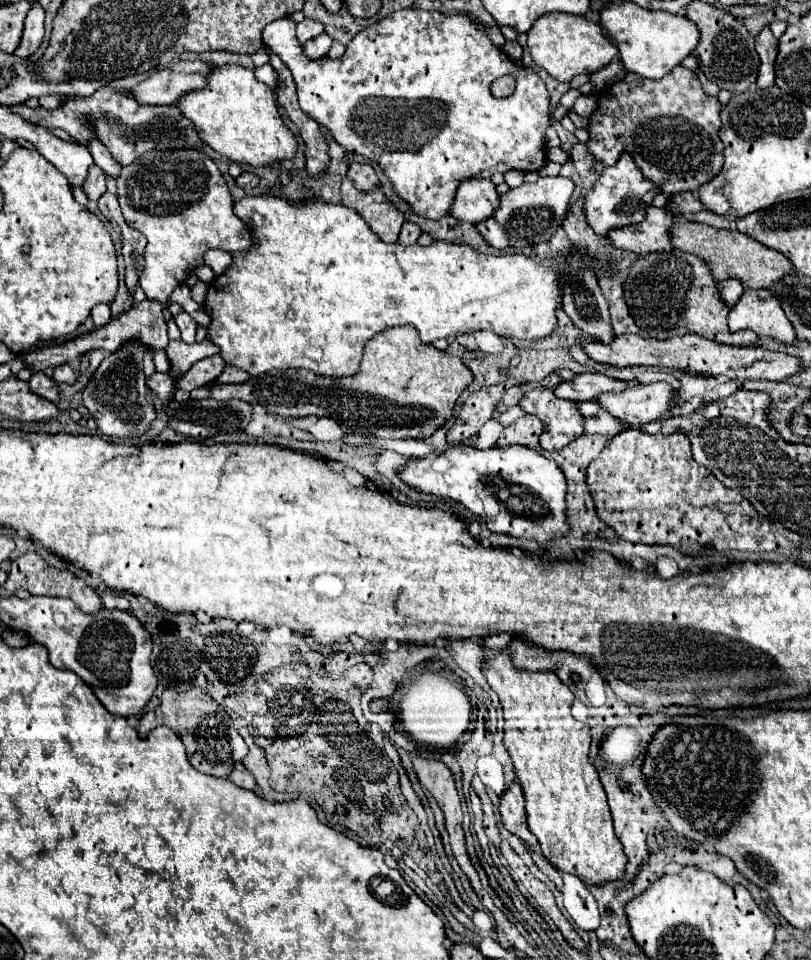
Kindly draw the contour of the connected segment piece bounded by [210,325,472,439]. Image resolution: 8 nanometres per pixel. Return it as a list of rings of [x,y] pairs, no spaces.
[[[412,325],[392,327],[372,337],[364,347],[360,371],[352,377],[322,377],[308,369],[286,369],[268,371],[260,377],[252,377],[246,383],[210,383],[210,397],[214,399],[246,399],[248,403],[260,403],[268,413],[290,417],[332,417],[344,433],[378,439],[428,439],[438,427],[442,427],[454,413],[456,399],[472,383],[472,371],[458,357],[450,357],[446,351],[436,349],[420,341],[418,331]]]

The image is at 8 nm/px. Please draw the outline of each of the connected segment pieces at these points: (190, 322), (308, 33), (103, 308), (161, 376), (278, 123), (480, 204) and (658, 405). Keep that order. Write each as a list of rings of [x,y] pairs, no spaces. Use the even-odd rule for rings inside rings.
[[[180,311],[176,317],[174,317],[180,333],[182,333],[182,341],[184,343],[194,343],[194,335],[196,335],[196,321],[186,313],[186,311]]]
[[[304,19],[304,21],[298,23],[298,27],[296,27],[296,33],[298,33],[298,41],[300,41],[300,43],[306,43],[308,39],[320,35],[322,31],[324,31],[324,25],[322,25],[320,21],[316,21],[316,19]]]
[[[96,305],[94,309],[92,309],[92,321],[94,321],[94,327],[104,327],[104,325],[108,325],[108,321],[112,319],[112,313],[110,313],[110,307],[108,305]]]
[[[156,373],[152,377],[146,377],[146,387],[160,397],[162,403],[168,403],[174,395],[174,381],[168,373]]]
[[[214,65],[204,89],[194,89],[176,101],[176,107],[188,117],[200,139],[214,151],[254,167],[292,159],[298,143],[278,115],[274,91],[256,81],[254,71],[242,65]]]
[[[466,179],[458,185],[448,213],[460,221],[478,223],[488,219],[496,207],[498,193],[490,179]]]
[[[668,383],[634,385],[618,393],[602,393],[594,401],[612,417],[626,421],[630,427],[664,419],[674,409],[674,391]]]

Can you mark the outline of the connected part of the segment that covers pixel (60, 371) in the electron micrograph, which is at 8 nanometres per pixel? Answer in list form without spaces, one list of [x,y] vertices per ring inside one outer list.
[[[60,365],[60,367],[54,369],[52,379],[56,383],[68,383],[68,385],[72,385],[76,381],[76,371],[70,365]]]

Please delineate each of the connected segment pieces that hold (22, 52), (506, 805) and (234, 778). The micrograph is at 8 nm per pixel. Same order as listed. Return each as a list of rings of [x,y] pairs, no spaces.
[[[36,1],[34,7],[28,11],[26,23],[24,23],[24,35],[22,41],[18,45],[18,49],[14,51],[14,55],[18,55],[20,59],[30,59],[30,55],[40,47],[42,37],[44,37],[44,9],[40,7],[40,3]]]
[[[510,783],[504,793],[500,795],[500,819],[502,825],[514,833],[516,837],[524,839],[526,843],[530,843],[532,847],[538,845],[536,837],[530,833],[528,823],[526,823],[526,811],[524,811],[524,795],[522,795],[522,787],[518,783]]]
[[[236,767],[236,769],[228,775],[228,779],[230,779],[232,783],[236,783],[238,787],[242,787],[242,789],[254,789],[254,787],[256,787],[254,777],[252,777],[244,767]]]

